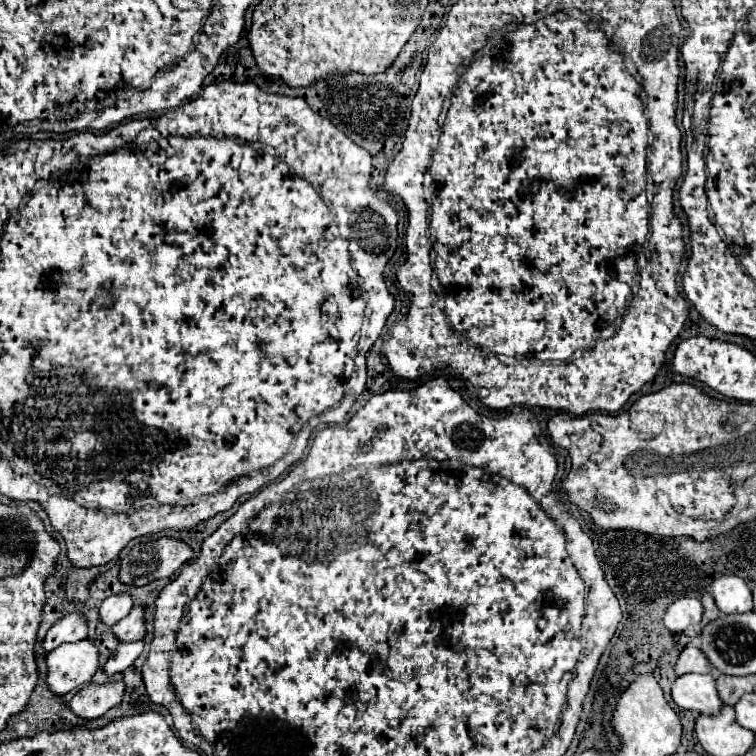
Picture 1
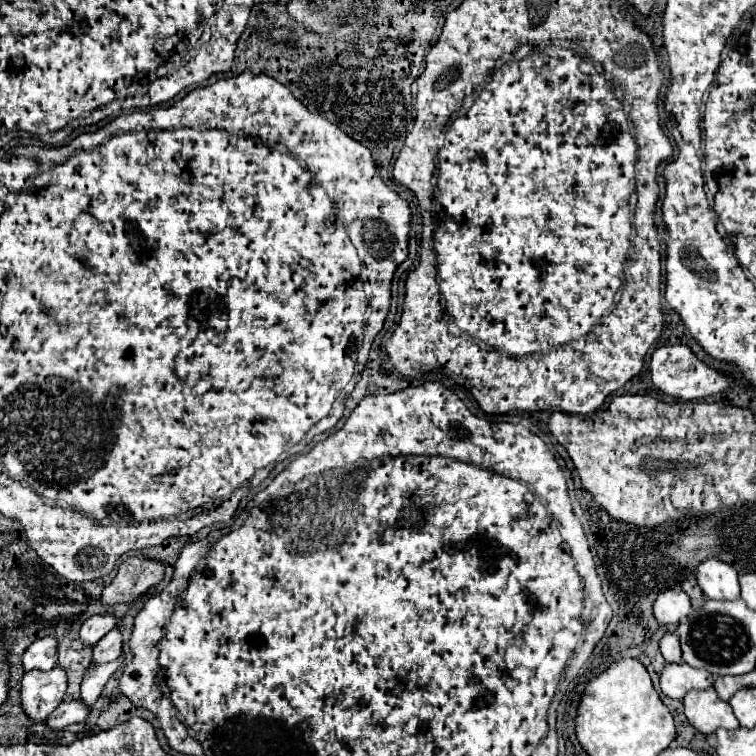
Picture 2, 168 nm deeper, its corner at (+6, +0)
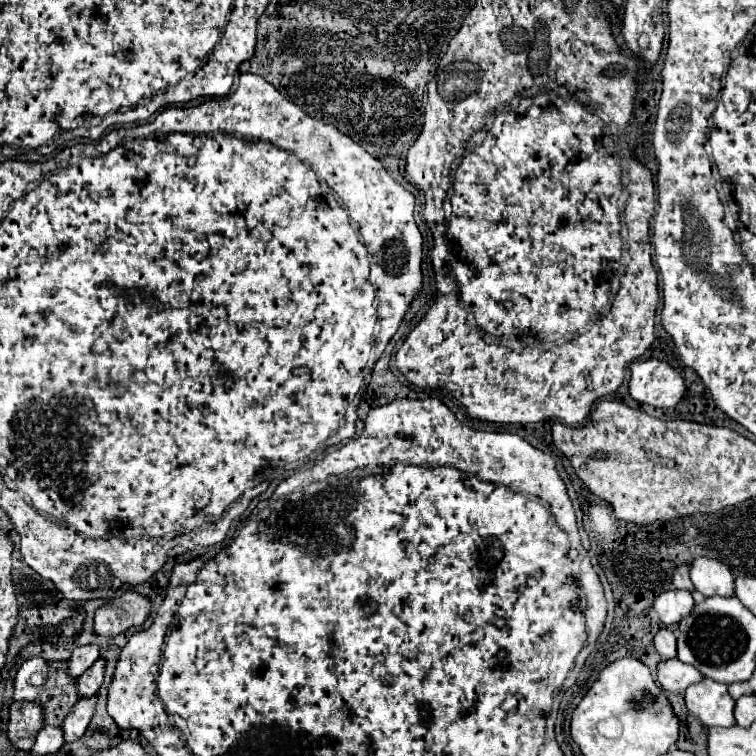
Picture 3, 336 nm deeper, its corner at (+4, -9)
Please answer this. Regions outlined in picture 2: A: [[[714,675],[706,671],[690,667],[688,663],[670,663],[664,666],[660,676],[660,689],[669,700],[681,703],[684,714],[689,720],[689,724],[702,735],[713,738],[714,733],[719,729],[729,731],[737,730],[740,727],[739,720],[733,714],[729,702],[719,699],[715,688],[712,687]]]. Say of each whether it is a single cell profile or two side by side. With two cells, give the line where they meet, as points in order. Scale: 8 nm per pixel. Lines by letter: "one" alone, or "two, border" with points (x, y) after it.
A: two, border (711, 685), (704, 690), (692, 689), (681, 702)

